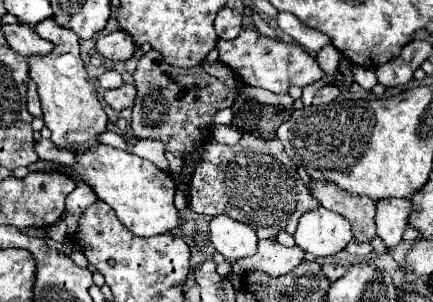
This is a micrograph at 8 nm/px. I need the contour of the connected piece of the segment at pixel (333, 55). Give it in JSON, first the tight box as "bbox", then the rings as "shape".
{"bbox":[317,45,343,75],"shape":[[[325,45],[325,47],[317,53],[317,63],[321,65],[321,69],[323,69],[327,75],[335,75],[341,57],[343,57],[343,55],[341,55],[333,45]]]}

